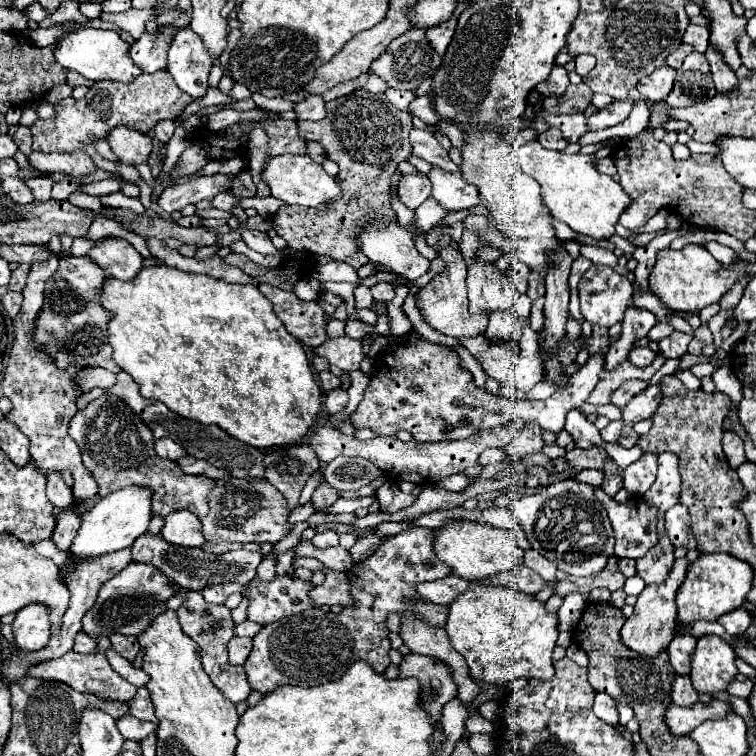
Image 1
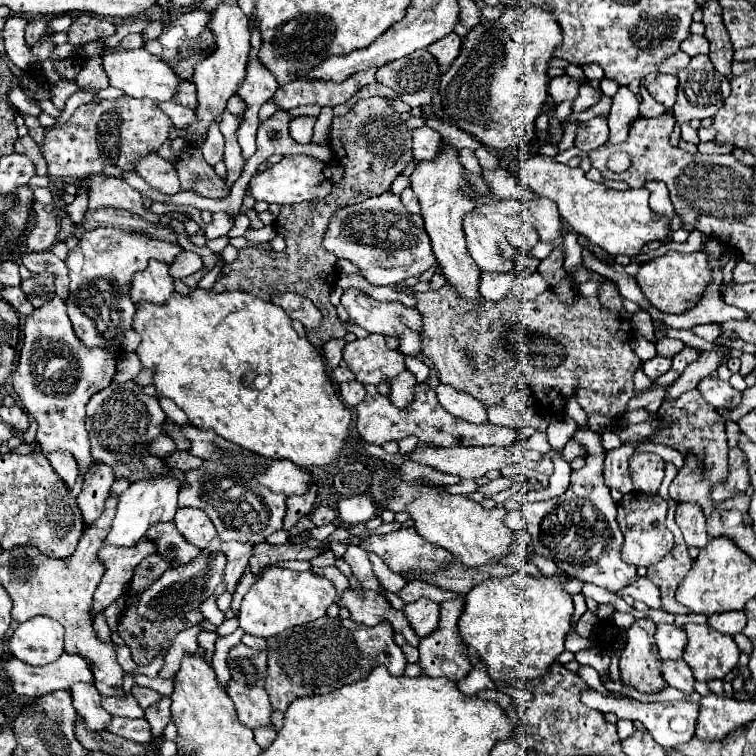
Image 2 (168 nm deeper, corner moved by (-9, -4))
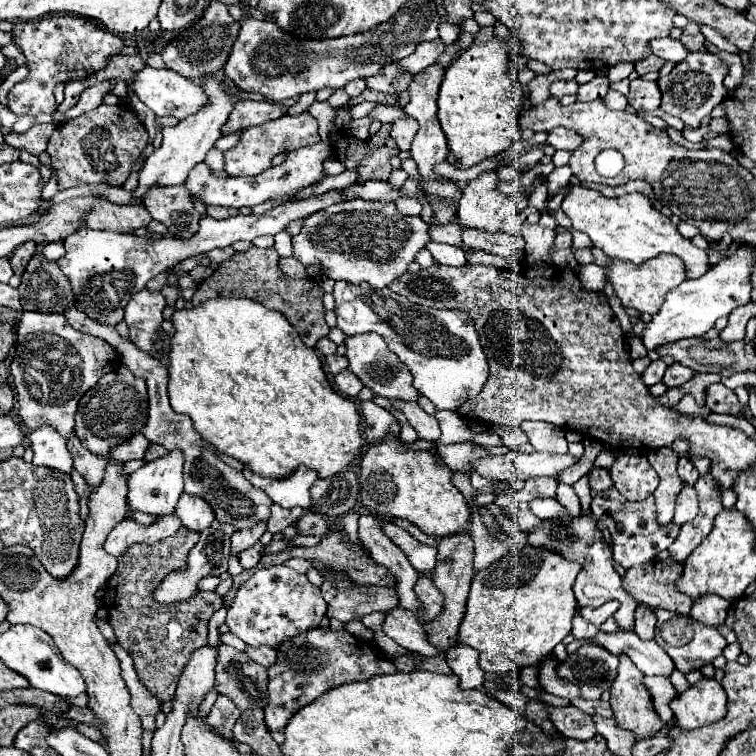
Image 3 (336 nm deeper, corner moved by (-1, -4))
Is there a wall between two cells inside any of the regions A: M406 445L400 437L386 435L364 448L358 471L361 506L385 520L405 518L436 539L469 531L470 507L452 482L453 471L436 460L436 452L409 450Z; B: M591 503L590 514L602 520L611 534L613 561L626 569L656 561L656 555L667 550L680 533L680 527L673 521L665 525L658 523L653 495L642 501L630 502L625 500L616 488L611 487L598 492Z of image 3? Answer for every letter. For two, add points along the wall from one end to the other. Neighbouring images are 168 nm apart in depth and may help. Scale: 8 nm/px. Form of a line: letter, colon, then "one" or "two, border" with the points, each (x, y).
A: one
B: one

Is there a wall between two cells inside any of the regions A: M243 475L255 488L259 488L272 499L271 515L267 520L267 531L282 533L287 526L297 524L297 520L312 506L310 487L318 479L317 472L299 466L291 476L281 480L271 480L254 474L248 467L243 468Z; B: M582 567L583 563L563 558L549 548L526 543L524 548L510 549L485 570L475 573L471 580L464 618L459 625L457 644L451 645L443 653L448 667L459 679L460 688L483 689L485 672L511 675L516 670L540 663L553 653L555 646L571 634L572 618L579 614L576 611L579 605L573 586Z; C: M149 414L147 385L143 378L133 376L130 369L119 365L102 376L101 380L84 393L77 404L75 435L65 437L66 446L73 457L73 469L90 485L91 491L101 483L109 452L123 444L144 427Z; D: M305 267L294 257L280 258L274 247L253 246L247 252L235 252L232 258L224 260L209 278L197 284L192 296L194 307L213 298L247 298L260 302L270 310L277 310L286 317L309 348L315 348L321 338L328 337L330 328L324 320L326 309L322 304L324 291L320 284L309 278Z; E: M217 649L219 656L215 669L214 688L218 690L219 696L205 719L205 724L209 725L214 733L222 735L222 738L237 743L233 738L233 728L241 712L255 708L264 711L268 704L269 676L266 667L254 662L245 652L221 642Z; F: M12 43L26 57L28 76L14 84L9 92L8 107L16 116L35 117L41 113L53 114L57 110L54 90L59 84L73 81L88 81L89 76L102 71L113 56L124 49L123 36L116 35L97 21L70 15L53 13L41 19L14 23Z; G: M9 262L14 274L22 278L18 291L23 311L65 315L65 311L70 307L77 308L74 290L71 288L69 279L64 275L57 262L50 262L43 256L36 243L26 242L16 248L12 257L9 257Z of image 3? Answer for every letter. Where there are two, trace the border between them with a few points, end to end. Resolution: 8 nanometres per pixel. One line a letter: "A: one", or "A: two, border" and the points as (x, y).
A: two, border (273, 503), (287, 508), (299, 506), (305, 510)
B: two, border (457, 641), (470, 645), (478, 653), (478, 662), (484, 672)
C: two, border (74, 435), (88, 450), (106, 457)
D: two, border (280, 258), (277, 262), (277, 267), (285, 275), (292, 279), (308, 278)
E: two, border (219, 695), (225, 695), (240, 712)
F: one
G: two, border (39, 247), (26, 264), (21, 276)

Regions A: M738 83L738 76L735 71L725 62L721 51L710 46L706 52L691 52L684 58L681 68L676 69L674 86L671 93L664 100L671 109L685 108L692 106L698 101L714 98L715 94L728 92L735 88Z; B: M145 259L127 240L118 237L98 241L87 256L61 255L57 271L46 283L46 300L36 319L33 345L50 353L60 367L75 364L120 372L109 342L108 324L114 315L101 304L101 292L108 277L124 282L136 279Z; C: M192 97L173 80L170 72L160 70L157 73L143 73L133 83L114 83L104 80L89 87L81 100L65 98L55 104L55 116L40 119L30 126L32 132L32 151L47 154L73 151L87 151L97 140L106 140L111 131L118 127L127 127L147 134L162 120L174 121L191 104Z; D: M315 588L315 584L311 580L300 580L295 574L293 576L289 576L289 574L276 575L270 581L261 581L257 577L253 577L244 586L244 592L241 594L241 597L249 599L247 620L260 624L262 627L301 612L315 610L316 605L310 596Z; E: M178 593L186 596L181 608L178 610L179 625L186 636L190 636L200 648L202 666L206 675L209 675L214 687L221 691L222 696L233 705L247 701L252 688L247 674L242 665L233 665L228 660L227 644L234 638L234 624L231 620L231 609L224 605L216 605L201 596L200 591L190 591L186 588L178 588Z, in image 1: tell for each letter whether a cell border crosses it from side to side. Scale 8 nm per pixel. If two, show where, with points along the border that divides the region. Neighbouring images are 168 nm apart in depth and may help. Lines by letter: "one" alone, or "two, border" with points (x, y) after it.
A: two, border (704, 52), (710, 69), (713, 87), (718, 92)
B: two, border (87, 255), (99, 265), (108, 276)
C: one
D: one
E: one

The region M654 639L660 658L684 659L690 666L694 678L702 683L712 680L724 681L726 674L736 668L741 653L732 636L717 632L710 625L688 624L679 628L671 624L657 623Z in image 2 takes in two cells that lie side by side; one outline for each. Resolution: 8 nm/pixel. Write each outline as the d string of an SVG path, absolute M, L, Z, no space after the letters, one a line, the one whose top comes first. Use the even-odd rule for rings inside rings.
M657 623L654 639L660 658L663 660L683 659L687 645L687 635L683 628Z
M688 624L683 629L687 635L683 659L690 666L698 682L723 680L736 668L740 649L732 636L717 632L710 625Z

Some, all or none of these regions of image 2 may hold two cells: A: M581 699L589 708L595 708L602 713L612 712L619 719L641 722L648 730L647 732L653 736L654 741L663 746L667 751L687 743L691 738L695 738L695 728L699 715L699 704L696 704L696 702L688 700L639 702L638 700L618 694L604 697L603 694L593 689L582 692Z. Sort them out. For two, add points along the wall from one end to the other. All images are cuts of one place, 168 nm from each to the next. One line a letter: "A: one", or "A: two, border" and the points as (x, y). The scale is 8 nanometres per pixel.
A: one

